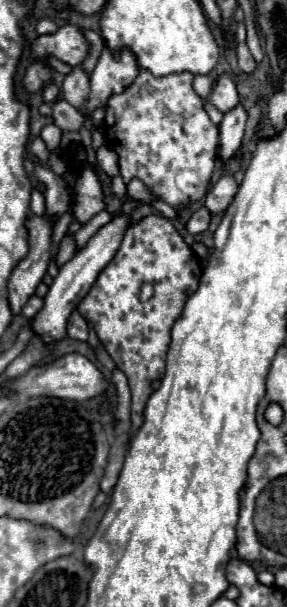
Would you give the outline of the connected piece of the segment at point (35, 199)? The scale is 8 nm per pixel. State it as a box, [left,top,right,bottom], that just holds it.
[30,184,44,216]

